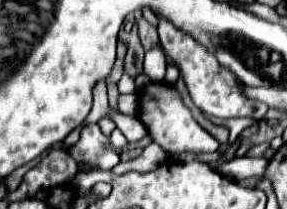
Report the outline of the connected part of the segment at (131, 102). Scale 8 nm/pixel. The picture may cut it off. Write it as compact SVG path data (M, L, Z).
M120 95L118 97L118 109L120 109L120 113L138 117L138 97L136 95Z

